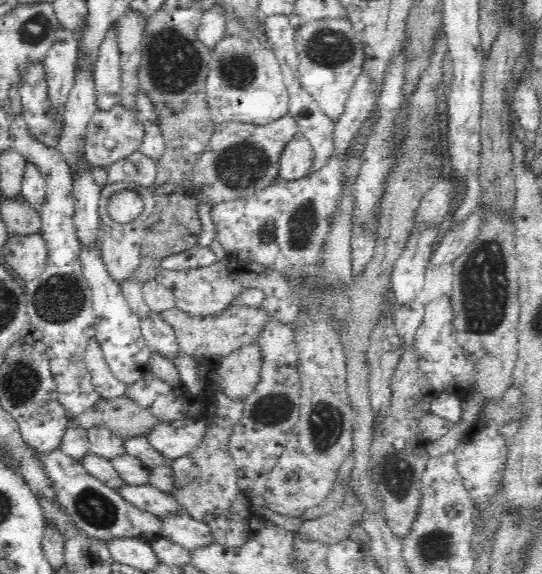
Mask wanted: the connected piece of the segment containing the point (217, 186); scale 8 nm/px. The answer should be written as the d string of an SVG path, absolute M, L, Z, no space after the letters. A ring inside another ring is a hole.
M290 115L268 125L224 122L215 124L208 147L190 173L191 193L196 202L216 207L222 202L252 196L278 181L279 161L288 142L299 134L299 126Z

